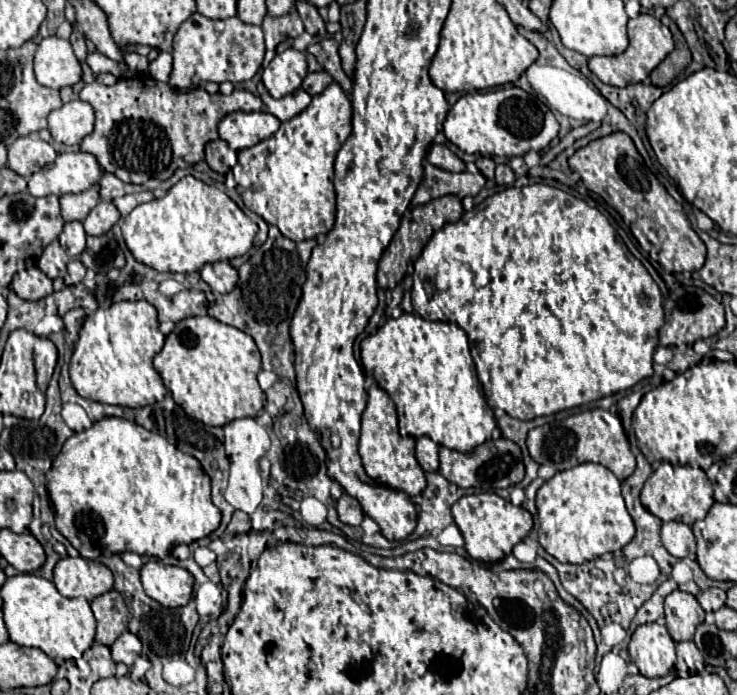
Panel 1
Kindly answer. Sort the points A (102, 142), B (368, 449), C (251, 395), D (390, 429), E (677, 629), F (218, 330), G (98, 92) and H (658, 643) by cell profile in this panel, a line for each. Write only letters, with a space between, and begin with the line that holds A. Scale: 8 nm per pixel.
A G
B D
C F
E
H

